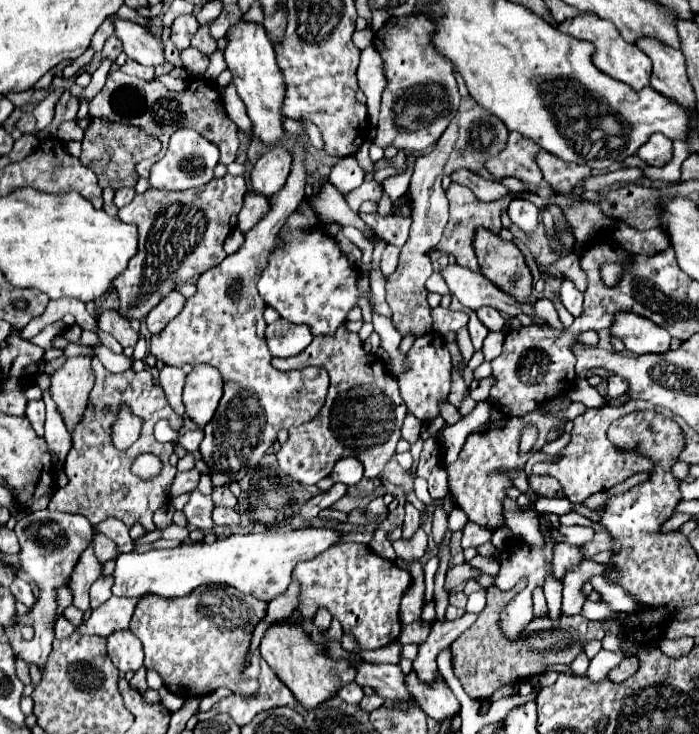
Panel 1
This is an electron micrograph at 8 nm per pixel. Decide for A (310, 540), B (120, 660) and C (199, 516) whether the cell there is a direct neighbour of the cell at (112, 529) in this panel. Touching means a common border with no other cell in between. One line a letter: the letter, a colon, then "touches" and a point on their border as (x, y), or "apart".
A: touches (126, 552)
B: apart
C: apart

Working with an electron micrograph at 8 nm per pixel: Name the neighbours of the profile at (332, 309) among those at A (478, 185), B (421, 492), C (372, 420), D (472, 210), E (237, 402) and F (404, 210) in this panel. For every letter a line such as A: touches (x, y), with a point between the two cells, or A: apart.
A: apart
B: apart
C: touches (330, 334)
D: apart
E: touches (266, 266)
F: apart

